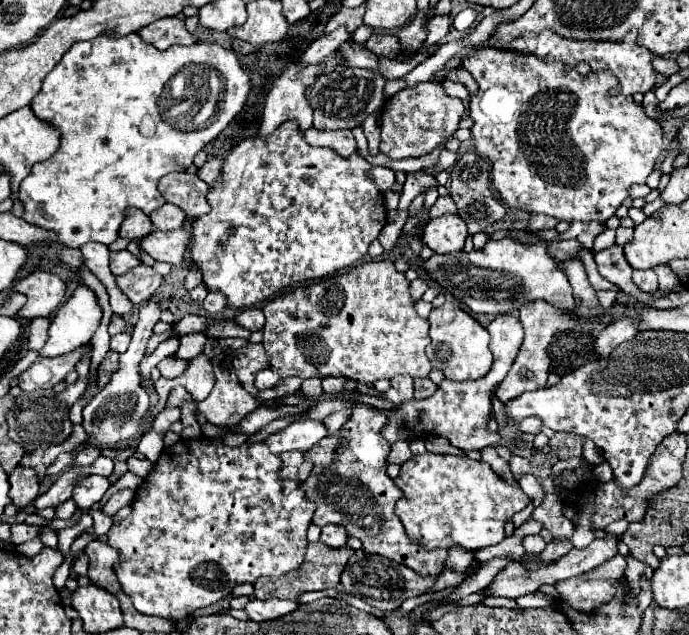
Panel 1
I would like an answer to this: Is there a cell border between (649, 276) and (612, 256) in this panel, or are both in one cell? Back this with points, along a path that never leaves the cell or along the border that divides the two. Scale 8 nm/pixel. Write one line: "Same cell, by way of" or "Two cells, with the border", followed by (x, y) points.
Two cells, with the border (632, 270), (633, 281), (641, 291), (652, 293), (657, 291), (657, 289), (660, 289)

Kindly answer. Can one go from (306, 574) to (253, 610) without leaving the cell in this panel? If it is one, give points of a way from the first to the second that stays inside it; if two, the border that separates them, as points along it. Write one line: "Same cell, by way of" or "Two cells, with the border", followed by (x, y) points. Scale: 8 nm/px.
Two cells, with the border (256, 598), (260, 600), (277, 598), (296, 601)

